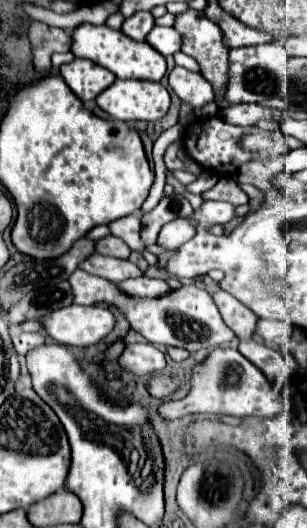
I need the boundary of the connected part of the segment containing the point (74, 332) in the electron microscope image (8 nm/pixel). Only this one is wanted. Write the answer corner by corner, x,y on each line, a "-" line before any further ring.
69,305
41,319
47,335
69,347
91,347
103,341
115,327
115,317
107,307

